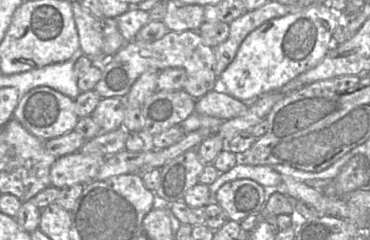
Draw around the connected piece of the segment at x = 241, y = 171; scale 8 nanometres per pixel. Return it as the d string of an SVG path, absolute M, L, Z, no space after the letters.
M237 164L227 172L221 173L218 178L209 185L212 200L217 190L226 182L238 179L251 179L267 190L276 188L282 182L282 175L268 165L253 166L245 164Z

